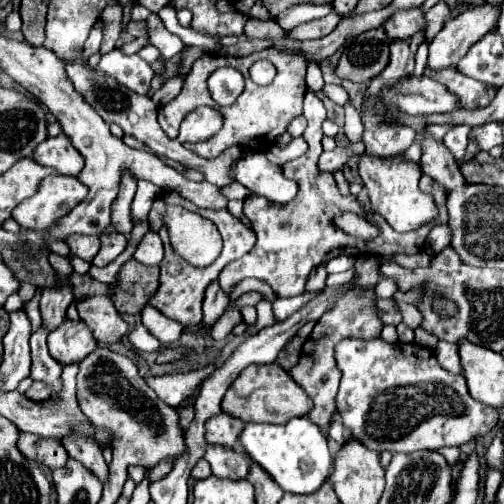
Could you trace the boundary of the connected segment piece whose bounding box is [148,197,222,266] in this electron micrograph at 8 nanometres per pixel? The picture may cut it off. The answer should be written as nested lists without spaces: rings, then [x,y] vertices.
[[[158,197],[152,204],[148,222],[150,222],[150,230],[156,230],[156,232],[160,230],[161,226],[168,228],[172,248],[176,250],[176,254],[180,254],[192,266],[208,266],[220,256],[220,246],[222,246],[220,232],[208,218],[202,218],[200,214],[188,212],[182,206],[168,206],[163,198]]]

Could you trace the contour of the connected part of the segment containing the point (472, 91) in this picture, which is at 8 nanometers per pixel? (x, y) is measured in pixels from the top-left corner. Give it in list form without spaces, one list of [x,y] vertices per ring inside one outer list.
[[[450,66],[448,70],[426,70],[424,76],[446,86],[446,90],[458,98],[462,108],[484,108],[496,96],[496,90],[460,74],[456,66]]]

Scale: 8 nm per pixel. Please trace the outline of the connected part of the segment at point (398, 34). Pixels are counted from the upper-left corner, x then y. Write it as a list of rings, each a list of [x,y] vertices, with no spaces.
[[[420,8],[400,10],[384,24],[384,30],[390,38],[408,38],[422,28],[424,28],[424,12]]]

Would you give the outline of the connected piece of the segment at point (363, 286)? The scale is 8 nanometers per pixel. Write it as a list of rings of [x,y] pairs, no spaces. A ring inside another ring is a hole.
[[[366,254],[356,260],[352,288],[348,288],[334,302],[334,306],[326,314],[322,314],[322,318],[316,322],[310,338],[302,346],[298,364],[290,372],[290,376],[310,394],[314,408],[310,410],[308,418],[312,422],[316,422],[316,426],[320,426],[320,430],[324,430],[324,434],[328,432],[330,422],[336,416],[336,394],[338,394],[338,384],[340,384],[340,370],[334,360],[336,344],[344,338],[378,338],[384,328],[384,322],[378,316],[376,294],[374,294],[374,288],[380,282],[380,278],[382,278],[380,262],[376,256]]]

